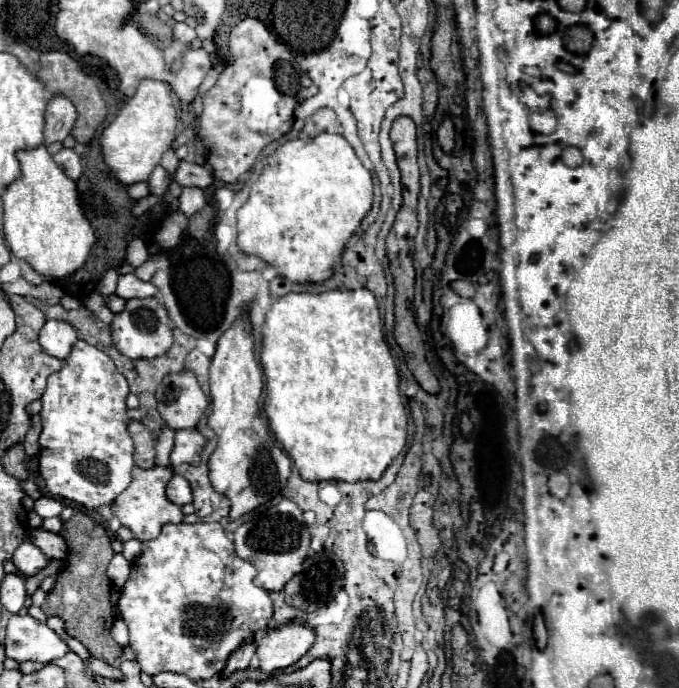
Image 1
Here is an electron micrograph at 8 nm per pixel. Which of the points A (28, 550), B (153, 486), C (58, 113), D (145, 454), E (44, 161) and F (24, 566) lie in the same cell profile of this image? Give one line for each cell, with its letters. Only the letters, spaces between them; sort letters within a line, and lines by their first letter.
A F
B
C
D
E

